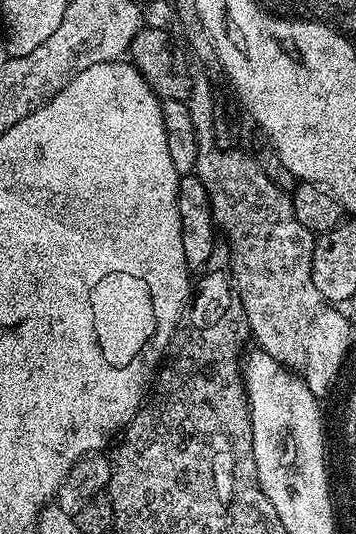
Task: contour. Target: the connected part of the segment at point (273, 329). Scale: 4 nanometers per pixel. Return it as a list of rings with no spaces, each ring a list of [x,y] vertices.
[[[195,82],[194,88],[190,90],[190,98],[185,100],[188,113],[192,117],[192,127],[196,129],[196,165],[193,169],[193,174],[200,177],[200,181],[204,181],[204,189],[208,189],[208,201],[212,209],[212,217],[214,218],[215,228],[219,232],[226,234],[226,243],[230,246],[230,264],[228,270],[232,276],[234,284],[234,292],[238,295],[238,300],[242,303],[242,308],[246,314],[246,326],[252,339],[255,339],[257,350],[268,353],[268,357],[275,359],[281,367],[289,367],[291,369],[300,369],[306,364],[306,338],[308,337],[308,329],[310,323],[314,319],[315,313],[320,309],[320,300],[316,293],[316,285],[312,285],[312,253],[314,252],[315,232],[304,229],[304,225],[300,225],[300,221],[296,221],[296,213],[292,209],[292,201],[290,195],[285,191],[281,191],[267,176],[266,169],[262,166],[257,158],[253,159],[250,155],[245,155],[239,149],[231,149],[225,151],[220,149],[220,145],[216,145],[214,140],[214,117],[216,108],[214,108],[214,99],[210,96],[209,82]]]

